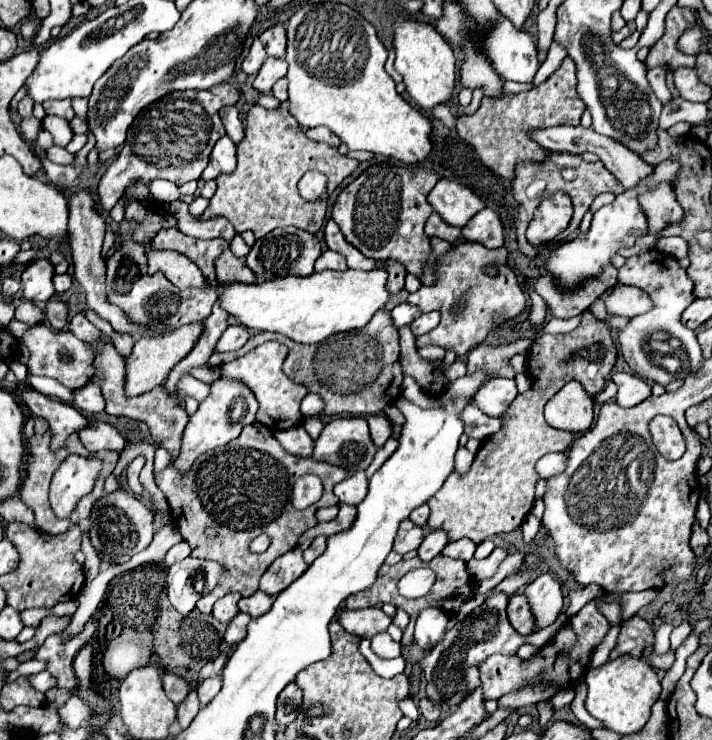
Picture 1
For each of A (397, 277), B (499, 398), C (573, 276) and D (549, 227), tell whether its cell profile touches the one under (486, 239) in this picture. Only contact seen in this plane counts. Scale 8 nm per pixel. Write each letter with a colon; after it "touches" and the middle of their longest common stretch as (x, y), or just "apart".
A: apart
B: apart
C: apart
D: apart

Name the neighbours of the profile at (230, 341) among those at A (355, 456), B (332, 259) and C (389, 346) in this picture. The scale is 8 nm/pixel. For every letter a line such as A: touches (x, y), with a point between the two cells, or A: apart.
A: apart
B: apart
C: touches (244, 344)

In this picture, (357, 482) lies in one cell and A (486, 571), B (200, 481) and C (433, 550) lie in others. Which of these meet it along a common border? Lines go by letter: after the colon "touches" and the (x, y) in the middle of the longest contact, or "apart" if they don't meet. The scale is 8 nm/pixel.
A: apart
B: touches (334, 487)
C: apart

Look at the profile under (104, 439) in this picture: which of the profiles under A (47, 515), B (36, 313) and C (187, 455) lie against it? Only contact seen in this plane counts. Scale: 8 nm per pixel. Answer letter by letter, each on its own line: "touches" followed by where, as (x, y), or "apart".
A: touches (82, 443)
B: apart
C: apart

